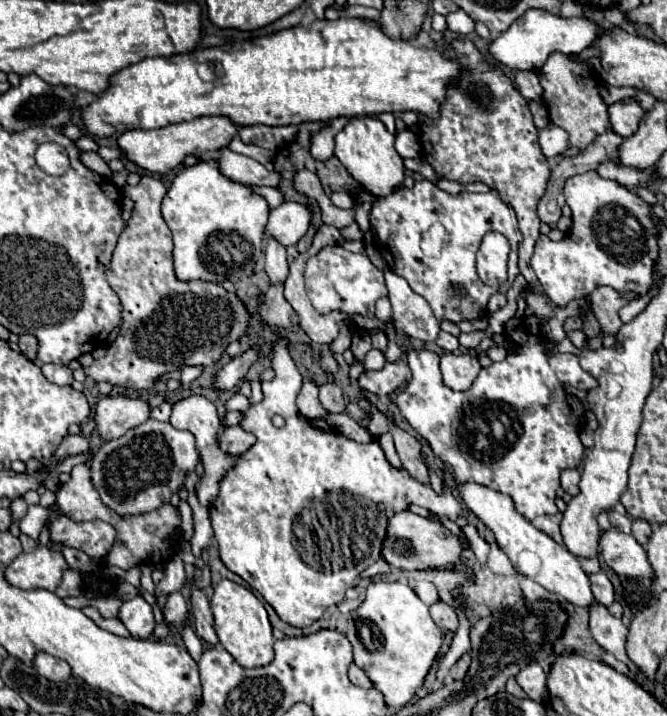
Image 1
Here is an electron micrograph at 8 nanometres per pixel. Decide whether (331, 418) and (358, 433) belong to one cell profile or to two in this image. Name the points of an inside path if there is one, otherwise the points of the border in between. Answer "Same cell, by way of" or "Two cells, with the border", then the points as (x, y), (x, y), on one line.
Same cell, by way of (352, 428)

